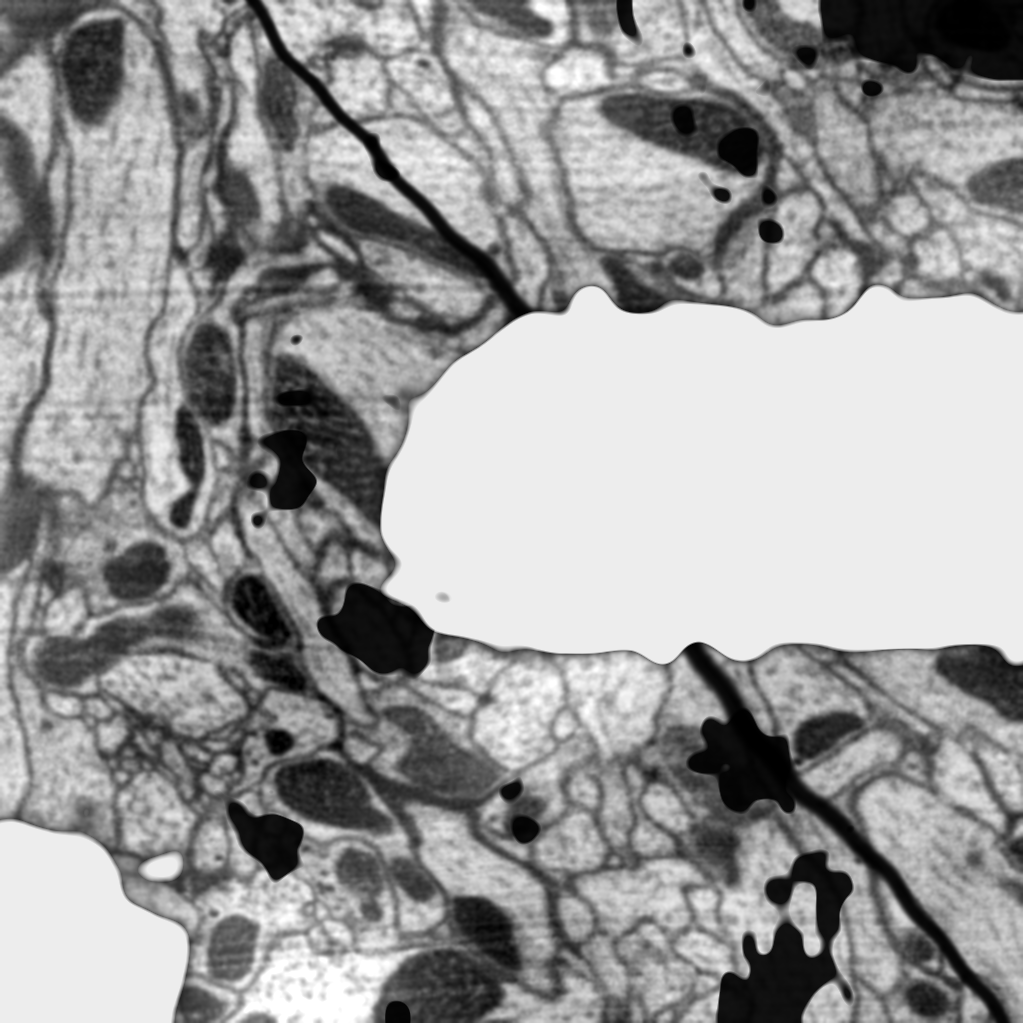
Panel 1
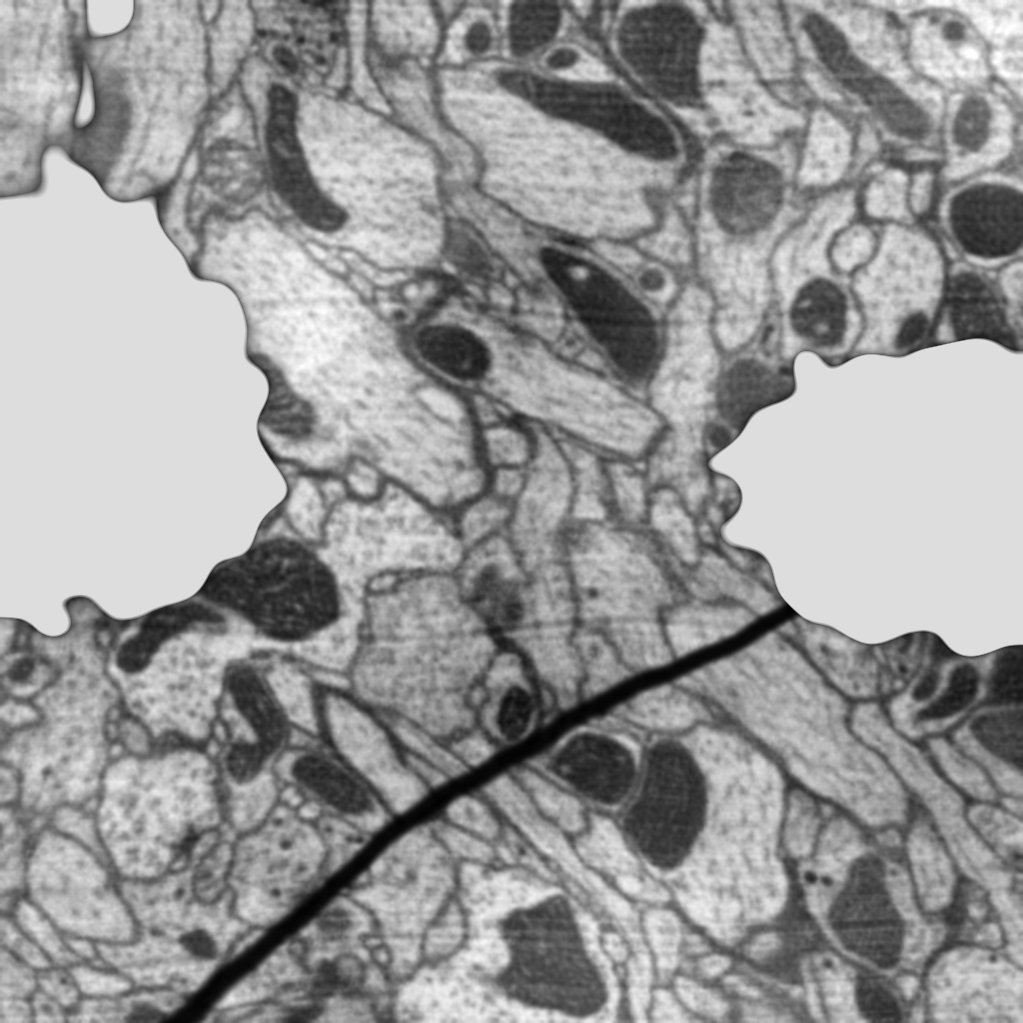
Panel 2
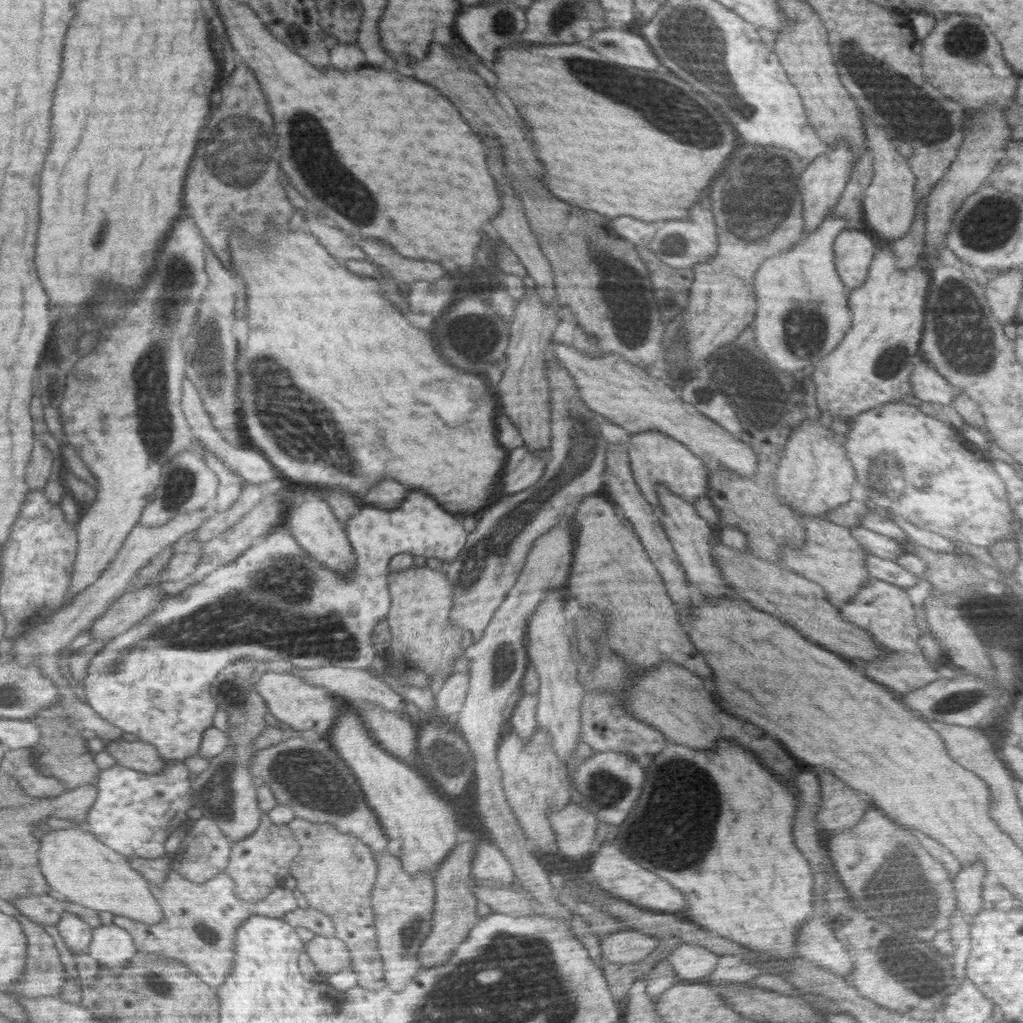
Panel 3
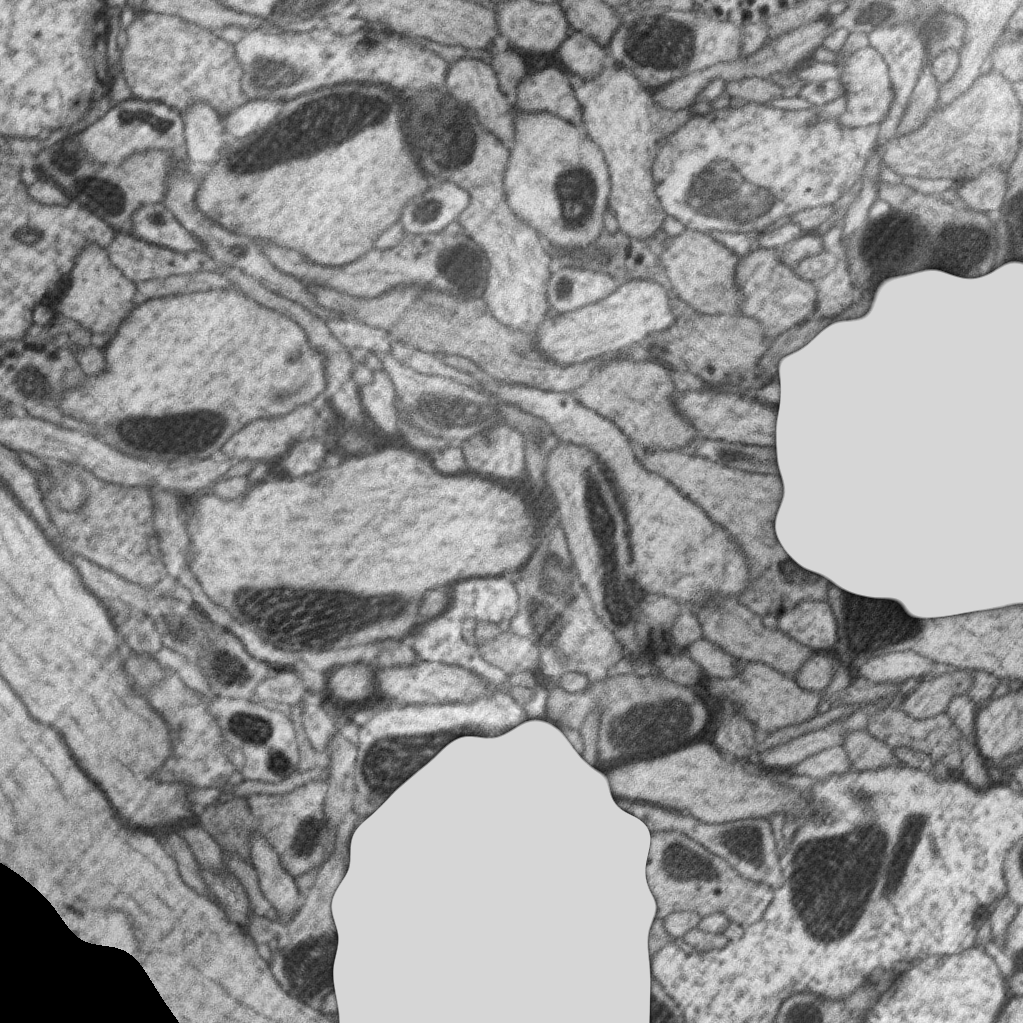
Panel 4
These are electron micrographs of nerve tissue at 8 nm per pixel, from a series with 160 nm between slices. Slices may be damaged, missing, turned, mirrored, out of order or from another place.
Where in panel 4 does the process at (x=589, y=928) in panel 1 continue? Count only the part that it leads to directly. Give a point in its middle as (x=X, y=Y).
(x=834, y=759)

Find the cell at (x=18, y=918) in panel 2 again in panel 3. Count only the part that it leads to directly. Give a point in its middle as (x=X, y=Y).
(x=77, y=934)

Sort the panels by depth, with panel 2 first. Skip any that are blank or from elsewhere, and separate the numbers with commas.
2, 3, 4, 1

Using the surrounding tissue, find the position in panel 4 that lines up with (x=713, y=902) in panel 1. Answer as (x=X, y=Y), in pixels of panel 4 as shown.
(x=920, y=654)

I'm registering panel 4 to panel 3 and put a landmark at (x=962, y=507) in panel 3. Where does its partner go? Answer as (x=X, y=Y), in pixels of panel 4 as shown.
(x=793, y=168)

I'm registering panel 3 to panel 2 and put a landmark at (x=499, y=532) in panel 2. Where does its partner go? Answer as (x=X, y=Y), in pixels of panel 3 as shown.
(x=494, y=506)

